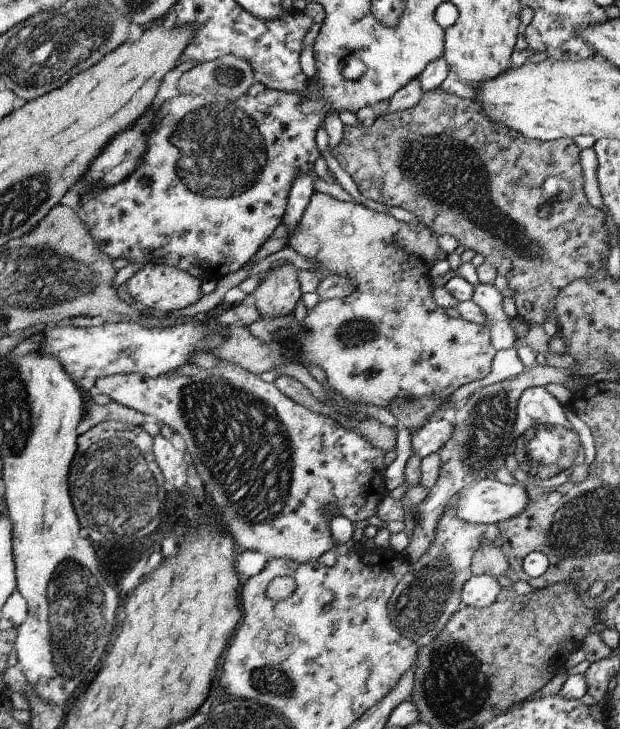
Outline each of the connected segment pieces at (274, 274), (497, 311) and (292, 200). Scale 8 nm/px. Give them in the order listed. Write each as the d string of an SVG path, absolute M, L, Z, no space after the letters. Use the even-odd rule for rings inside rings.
M289 262L268 272L268 277L253 292L261 318L292 314L303 296L298 281L299 272Z
M480 283L473 288L471 299L484 312L485 326L488 328L491 344L497 352L512 349L519 340L513 322L505 314L503 298L493 285Z
M304 169L293 181L283 217L283 222L290 228L290 235L302 219L302 214L306 211L311 197L316 192L313 187L314 177L312 178L312 174L313 172L308 173Z

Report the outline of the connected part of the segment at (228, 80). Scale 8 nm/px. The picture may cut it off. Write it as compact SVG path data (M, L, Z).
M226 54L212 61L198 63L189 72L184 72L178 82L178 91L180 95L213 93L214 95L223 95L234 99L245 95L254 82L251 65L242 58Z

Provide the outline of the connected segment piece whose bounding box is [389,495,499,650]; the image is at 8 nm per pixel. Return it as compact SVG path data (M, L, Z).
M454 496L452 501L444 508L445 512L439 519L435 538L430 549L416 563L412 564L411 570L396 584L390 599L389 620L392 625L412 640L417 648L431 644L440 632L446 627L446 624L452 619L452 616L461 608L463 601L461 593L464 584L473 576L471 572L471 559L476 550L484 544L485 541L498 541L498 526L496 524L476 524L472 525L460 521L455 514L458 496Z

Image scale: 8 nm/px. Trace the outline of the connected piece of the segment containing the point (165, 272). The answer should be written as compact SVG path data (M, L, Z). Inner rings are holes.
M146 264L127 281L126 287L136 303L154 308L157 313L166 314L199 302L202 296L201 284L199 279L182 269L164 264Z

